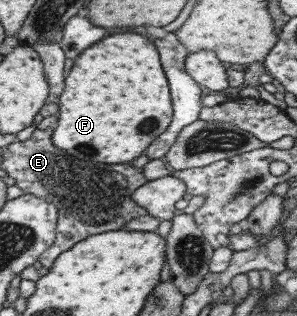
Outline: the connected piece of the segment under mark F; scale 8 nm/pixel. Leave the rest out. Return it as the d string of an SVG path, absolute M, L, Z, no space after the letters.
M120 33L120 35L112 35L112 37L106 37L104 41L100 41L96 47L90 47L88 51L84 51L80 55L80 59L76 61L76 67L72 71L72 75L68 77L68 87L66 87L66 93L62 95L62 115L60 115L59 124L55 130L54 141L58 147L63 150L74 153L76 157L80 159L86 159L86 164L94 163L130 163L134 159L142 157L148 151L148 147L162 135L168 131L168 127L172 125L172 119L175 116L175 105L172 101L172 91L170 91L170 81L168 81L168 75L162 67L162 57L160 57L160 51L158 47L144 35L140 33Z

